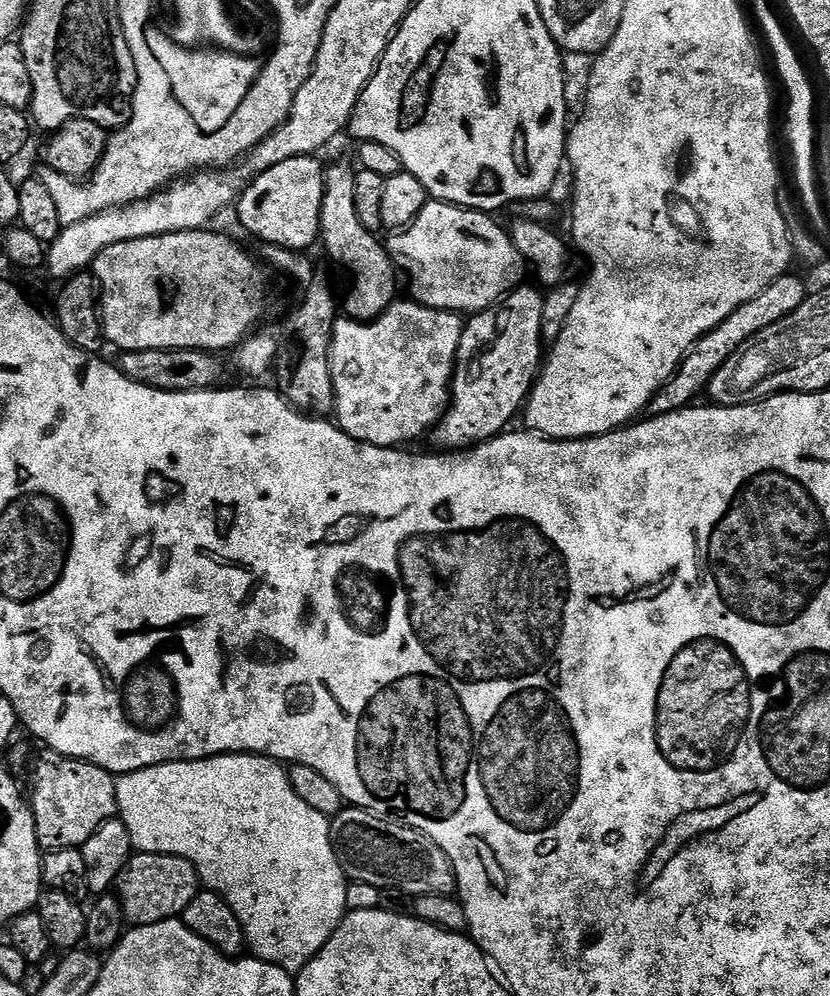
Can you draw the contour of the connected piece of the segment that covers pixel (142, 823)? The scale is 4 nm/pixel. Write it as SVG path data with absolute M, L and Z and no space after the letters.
M225 754L211 756L205 760L170 760L167 764L150 766L137 772L126 772L116 776L116 806L118 819L126 826L126 830L130 830L132 847L136 852L186 858L186 862L196 867L201 885L209 892L217 892L228 903L230 910L234 910L244 931L247 947L250 952L252 948L251 955L257 960L265 960L268 964L273 964L293 974L303 972L305 966L324 949L326 942L335 934L340 921L349 911L347 906L349 881L344 875L344 867L336 857L329 817L314 810L314 806L309 806L307 802L302 802L302 798L298 798L288 777L288 768L281 761L271 760L269 756Z

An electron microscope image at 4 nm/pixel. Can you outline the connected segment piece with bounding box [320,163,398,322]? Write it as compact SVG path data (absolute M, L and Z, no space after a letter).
M348 164L327 165L320 231L325 250L344 264L344 288L348 293L342 296L343 315L349 320L365 322L378 319L397 299L398 269L385 241L379 240L360 217L360 208L356 205L356 176Z

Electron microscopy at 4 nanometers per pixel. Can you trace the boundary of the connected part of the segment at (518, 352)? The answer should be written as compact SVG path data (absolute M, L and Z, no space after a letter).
M521 286L512 289L500 303L493 304L491 308L473 315L465 323L460 348L456 352L456 370L452 373L448 411L444 413L444 417L434 429L436 444L440 447L437 449L471 450L478 444L485 444L486 441L501 435L511 425L508 423L515 416L517 419L518 413L525 407L532 385L536 383L542 371L540 328L542 327L544 296L539 287L531 287Z

